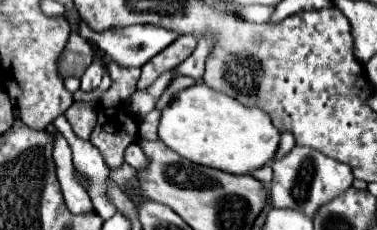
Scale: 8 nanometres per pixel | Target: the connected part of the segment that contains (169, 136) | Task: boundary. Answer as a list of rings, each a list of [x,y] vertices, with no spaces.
[[[195,83],[179,91],[161,111],[159,139],[187,161],[245,175],[273,159],[279,145],[279,131],[275,131],[271,119],[267,119],[263,111],[243,107],[205,83]]]

